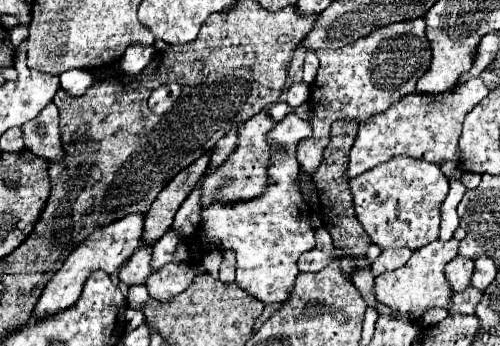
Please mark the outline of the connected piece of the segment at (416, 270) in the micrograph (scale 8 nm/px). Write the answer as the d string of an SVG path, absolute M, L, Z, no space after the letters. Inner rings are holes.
M432 241L426 247L414 251L410 261L396 269L376 277L376 299L388 305L398 317L404 317L412 323L420 321L422 315L432 307L442 307L450 311L452 307L452 287L444 275L444 265L458 255L458 241Z

